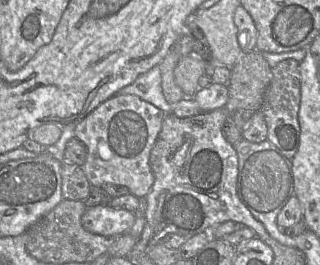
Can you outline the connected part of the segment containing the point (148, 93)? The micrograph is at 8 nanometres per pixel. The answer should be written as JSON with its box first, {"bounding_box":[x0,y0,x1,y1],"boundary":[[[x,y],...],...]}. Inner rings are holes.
{"bounding_box":[118,65,173,114],"boundary":[[[156,65],[146,73],[139,75],[132,84],[122,88],[118,94],[135,95],[142,100],[151,103],[164,114],[173,113],[173,106],[165,100],[162,92],[159,65]]]}

